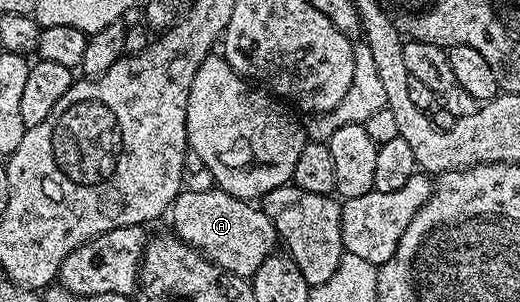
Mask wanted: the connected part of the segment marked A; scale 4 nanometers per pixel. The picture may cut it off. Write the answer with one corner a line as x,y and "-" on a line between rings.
184,188
171,204
169,218
174,236
199,250
207,260
244,279
254,278
255,272
277,249
275,228
258,204
242,201
229,195
224,189

